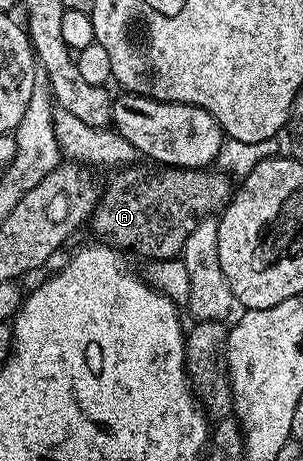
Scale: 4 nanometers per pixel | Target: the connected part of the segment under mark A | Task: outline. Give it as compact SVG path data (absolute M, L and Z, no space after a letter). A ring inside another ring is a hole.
M121 167L105 183L90 227L99 241L117 249L132 250L147 260L177 259L184 250L186 236L204 218L221 213L231 201L231 177L220 170L177 170L169 168Z

